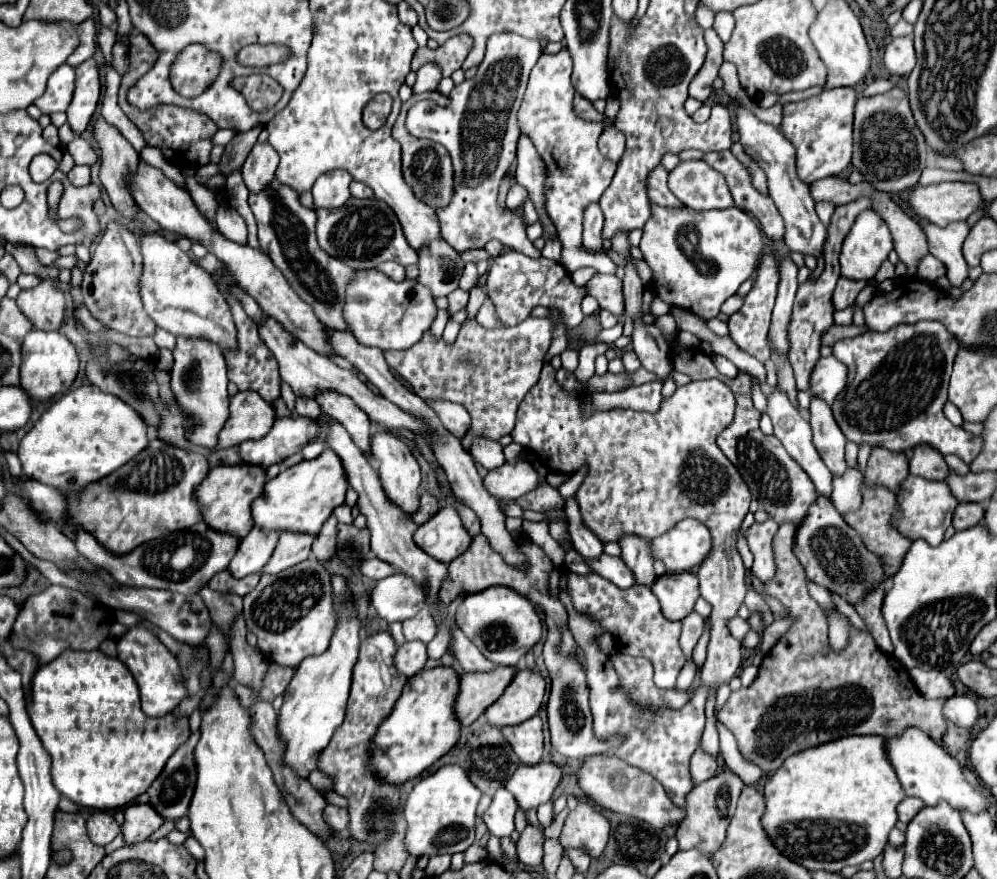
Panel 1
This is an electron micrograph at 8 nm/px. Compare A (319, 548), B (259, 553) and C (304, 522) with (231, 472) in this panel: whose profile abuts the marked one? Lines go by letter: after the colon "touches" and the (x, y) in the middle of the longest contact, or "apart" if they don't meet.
A: apart
B: touches (249, 531)
C: touches (254, 500)

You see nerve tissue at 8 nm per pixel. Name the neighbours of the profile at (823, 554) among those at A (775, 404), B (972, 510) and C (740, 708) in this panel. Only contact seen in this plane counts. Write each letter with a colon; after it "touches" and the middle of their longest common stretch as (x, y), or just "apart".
A: touches (824, 496)
B: apart
C: touches (796, 555)

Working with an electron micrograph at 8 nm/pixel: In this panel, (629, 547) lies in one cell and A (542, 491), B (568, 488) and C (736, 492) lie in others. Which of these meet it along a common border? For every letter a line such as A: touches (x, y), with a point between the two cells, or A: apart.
A: apart
B: apart
C: touches (633, 534)

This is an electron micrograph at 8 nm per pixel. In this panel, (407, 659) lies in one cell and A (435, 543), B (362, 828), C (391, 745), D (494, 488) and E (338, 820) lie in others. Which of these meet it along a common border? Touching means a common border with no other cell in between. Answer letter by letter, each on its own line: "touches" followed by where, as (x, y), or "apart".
A: apart
B: touches (395, 667)
C: touches (415, 673)
D: apart
E: apart

